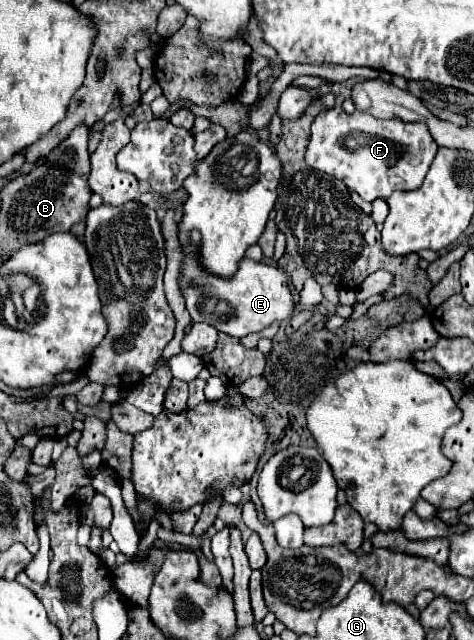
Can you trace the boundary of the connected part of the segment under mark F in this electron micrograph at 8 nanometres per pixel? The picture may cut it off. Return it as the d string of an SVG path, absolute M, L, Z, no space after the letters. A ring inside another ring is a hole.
M332 107L328 111L322 111L312 123L312 137L306 149L306 163L322 173L328 173L344 181L346 187L350 191L356 191L364 201L374 201L378 197L388 199L394 191L412 191L420 187L432 159L436 157L436 151L438 151L438 145L424 123L404 123L398 119L380 121L368 113L354 111L352 115L348 115L342 107ZM416 155L422 155L422 161L418 165L412 165L410 161Z

